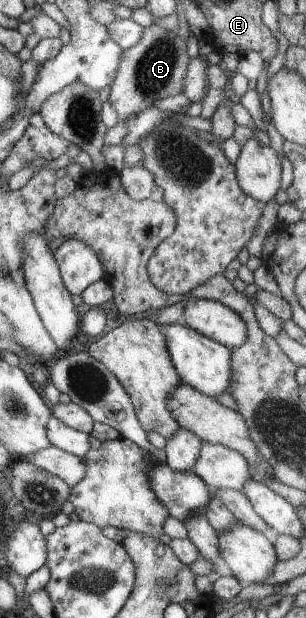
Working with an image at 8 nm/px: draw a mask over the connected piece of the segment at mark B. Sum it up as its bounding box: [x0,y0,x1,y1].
[104,20,190,147]

